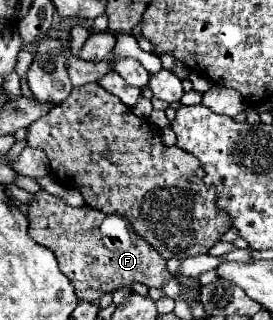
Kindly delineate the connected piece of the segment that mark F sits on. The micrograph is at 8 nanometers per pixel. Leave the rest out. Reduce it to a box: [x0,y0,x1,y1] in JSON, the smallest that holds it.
[27,191,173,303]

